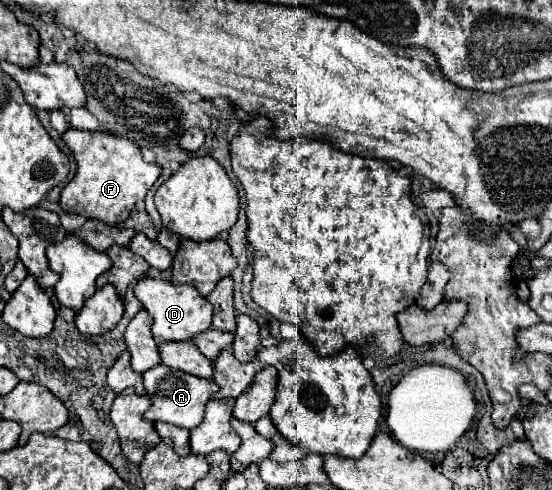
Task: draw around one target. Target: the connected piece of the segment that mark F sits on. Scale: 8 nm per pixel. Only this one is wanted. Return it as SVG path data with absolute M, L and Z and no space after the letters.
M68 129L62 139L78 165L74 179L64 187L60 195L60 205L66 213L100 219L104 223L118 223L120 215L124 213L126 219L136 203L146 197L148 189L160 177L160 167L156 163L146 163L138 143L128 137L108 135L104 131Z

